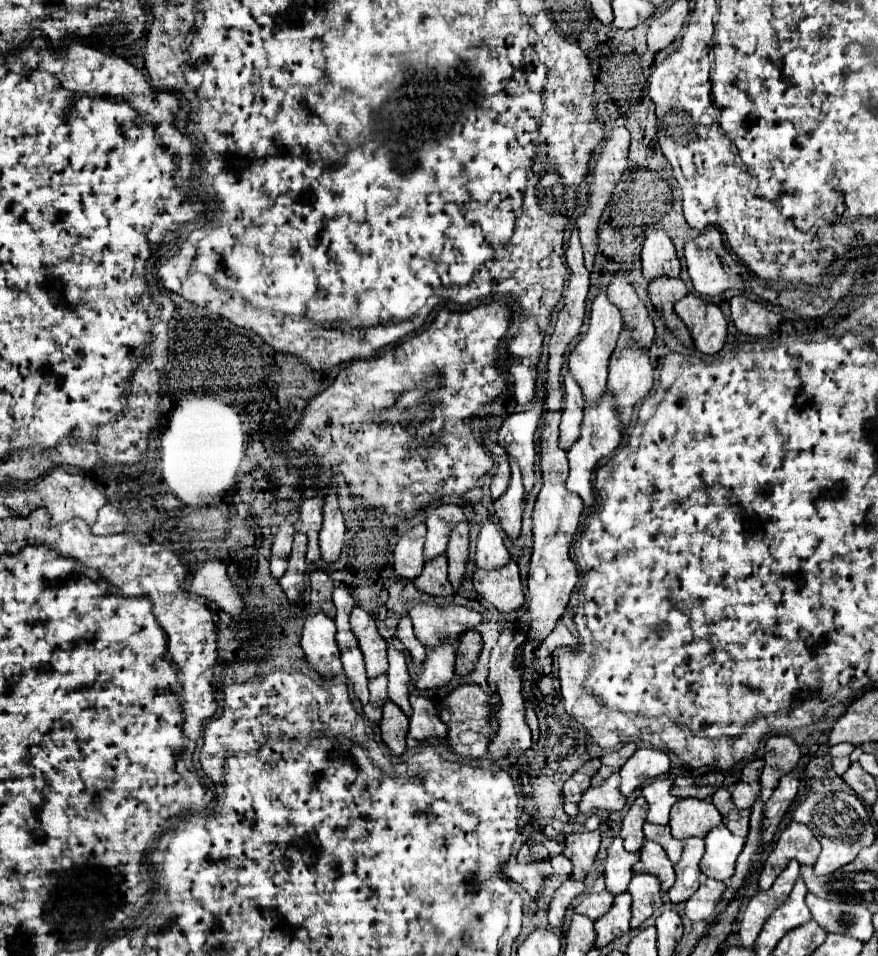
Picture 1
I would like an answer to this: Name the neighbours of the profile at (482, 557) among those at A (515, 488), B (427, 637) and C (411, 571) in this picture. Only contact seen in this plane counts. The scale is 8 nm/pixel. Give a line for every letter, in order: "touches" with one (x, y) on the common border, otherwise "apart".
A: touches (499, 526)
B: apart
C: apart

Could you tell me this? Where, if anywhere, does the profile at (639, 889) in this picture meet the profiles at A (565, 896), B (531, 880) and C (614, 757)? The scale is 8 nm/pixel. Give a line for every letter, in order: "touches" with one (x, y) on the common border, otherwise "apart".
A: apart
B: apart
C: apart

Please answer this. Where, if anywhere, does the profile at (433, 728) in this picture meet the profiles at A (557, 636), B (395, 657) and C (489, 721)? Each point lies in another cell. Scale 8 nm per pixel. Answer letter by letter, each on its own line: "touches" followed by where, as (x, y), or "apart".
A: apart
B: touches (410, 704)
C: touches (442, 722)

